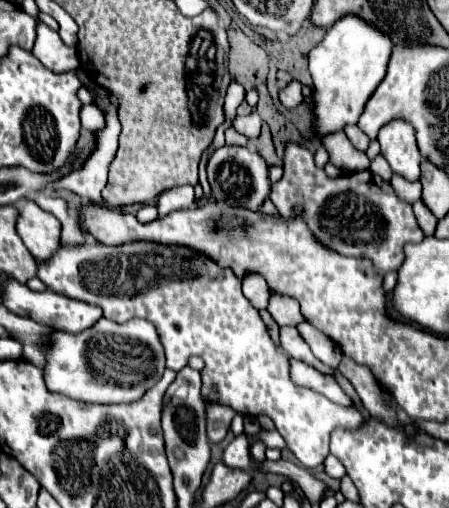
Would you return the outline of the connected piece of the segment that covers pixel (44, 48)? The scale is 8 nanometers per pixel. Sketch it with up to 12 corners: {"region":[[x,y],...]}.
{"region":[[38,20],[36,58],[50,70],[80,66],[74,46]]}

